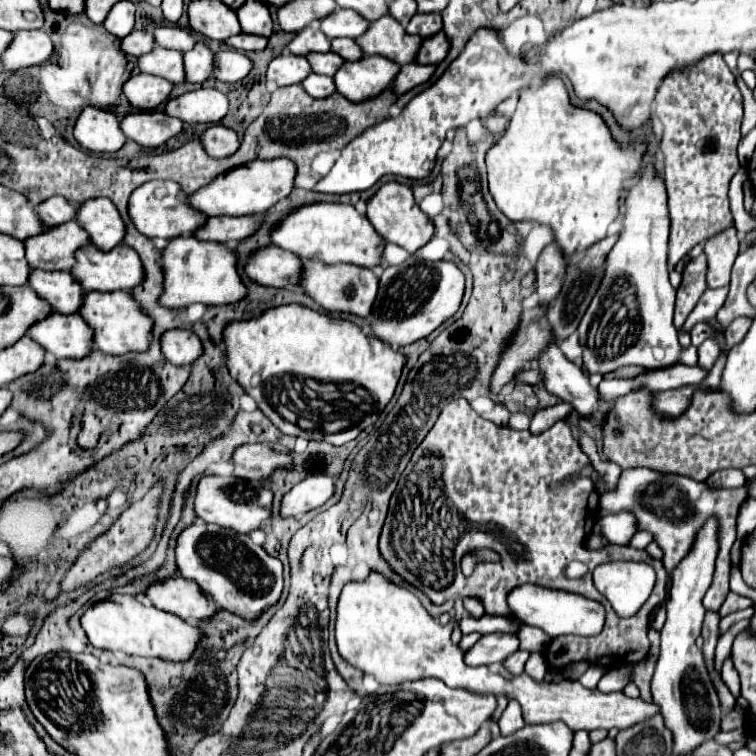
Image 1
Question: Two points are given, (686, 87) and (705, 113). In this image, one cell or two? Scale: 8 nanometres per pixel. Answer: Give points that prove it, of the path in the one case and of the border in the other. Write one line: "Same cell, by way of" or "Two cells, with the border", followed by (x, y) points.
Same cell, by way of (704, 111)

